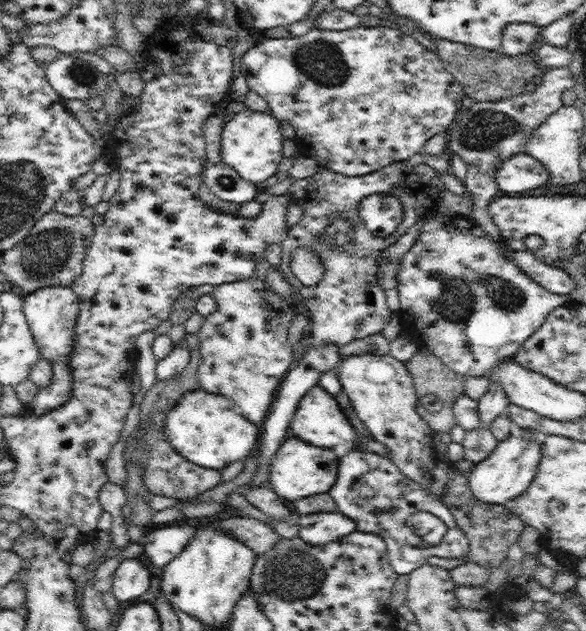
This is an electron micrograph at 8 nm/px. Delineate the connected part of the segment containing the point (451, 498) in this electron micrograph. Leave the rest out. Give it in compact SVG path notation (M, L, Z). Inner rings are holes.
M454 469L450 473L450 483L446 487L446 495L443 497L443 502L470 542L470 551L467 559L463 560L461 558L445 559L431 556L428 559L428 565L449 571L459 567L459 565L465 565L465 563L473 563L487 569L503 565L509 548L520 539L524 528L523 521L509 508L506 508L505 505L490 504L475 499L469 485L468 474L458 469Z

